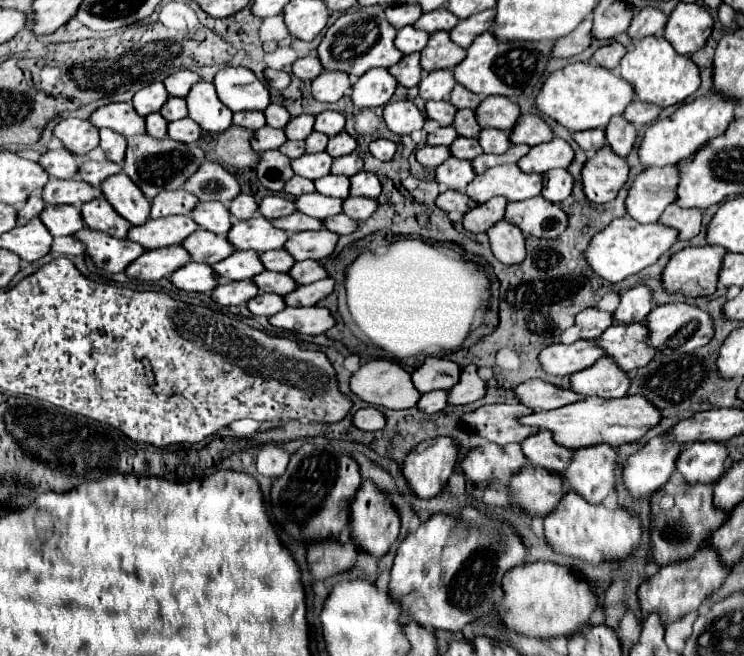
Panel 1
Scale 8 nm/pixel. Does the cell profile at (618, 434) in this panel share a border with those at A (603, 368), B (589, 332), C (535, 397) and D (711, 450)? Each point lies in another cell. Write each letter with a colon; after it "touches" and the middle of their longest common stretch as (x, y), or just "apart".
A: touches (604, 398)
B: apart
C: touches (557, 407)
D: apart

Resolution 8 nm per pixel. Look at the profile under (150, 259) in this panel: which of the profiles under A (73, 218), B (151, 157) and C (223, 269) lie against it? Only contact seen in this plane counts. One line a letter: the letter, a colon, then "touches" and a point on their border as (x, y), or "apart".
A: apart
B: apart
C: apart

